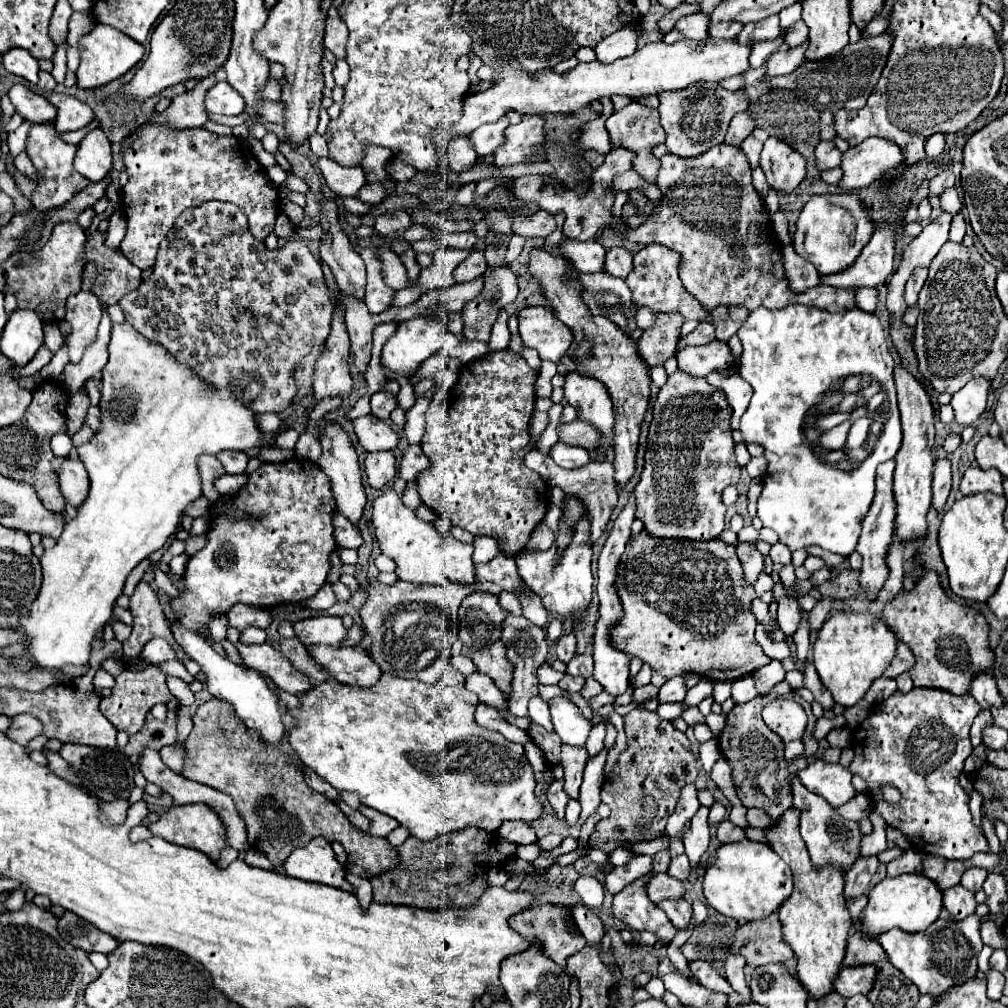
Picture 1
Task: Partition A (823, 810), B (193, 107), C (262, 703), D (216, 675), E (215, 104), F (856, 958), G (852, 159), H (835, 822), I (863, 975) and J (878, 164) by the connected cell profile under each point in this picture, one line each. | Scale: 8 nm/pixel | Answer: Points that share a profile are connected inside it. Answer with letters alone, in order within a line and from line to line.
A H
B
C D
E
F
G J
I

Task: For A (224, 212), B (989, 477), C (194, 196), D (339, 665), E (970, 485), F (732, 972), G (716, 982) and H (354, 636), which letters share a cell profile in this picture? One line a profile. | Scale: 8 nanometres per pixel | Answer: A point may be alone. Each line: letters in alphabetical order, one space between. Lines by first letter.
A
B E
C
D
F
G
H

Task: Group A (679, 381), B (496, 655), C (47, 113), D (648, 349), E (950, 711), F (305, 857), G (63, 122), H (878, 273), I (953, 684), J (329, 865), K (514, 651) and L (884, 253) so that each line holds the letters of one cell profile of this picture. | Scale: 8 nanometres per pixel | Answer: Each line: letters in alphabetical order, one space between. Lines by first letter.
A
B
C
D
E
F J
G
H L
I
K

